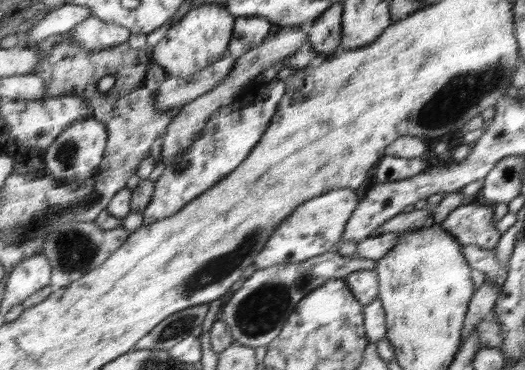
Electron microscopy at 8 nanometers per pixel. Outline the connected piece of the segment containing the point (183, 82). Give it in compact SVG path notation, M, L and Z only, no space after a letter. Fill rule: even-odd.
M228 56L222 57L220 61L206 66L200 73L190 74L189 77L167 76L160 86L160 98L157 99L158 109L178 109L192 102L197 95L202 95L218 83L228 73L232 73L232 67L236 65L236 59Z

